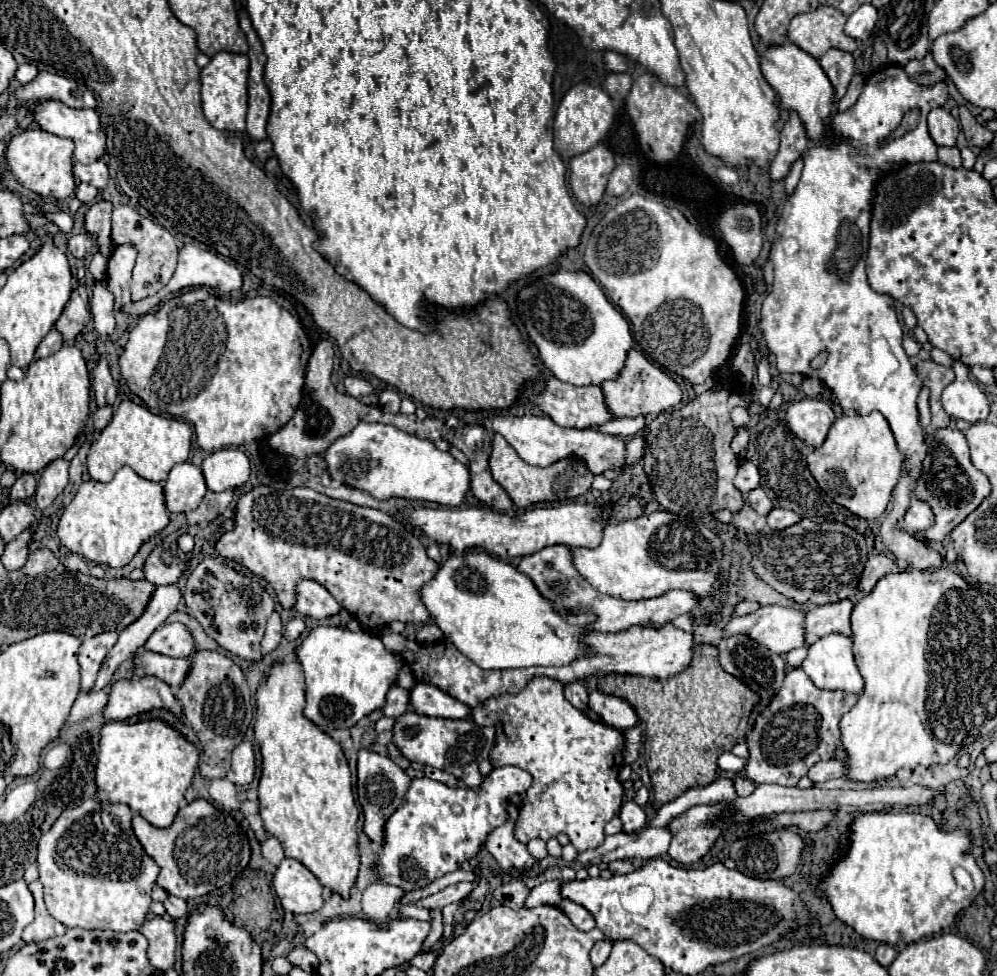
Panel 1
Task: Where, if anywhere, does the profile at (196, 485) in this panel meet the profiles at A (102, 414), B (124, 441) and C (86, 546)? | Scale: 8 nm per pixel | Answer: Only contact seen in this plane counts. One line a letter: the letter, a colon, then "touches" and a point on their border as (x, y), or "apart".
A: apart
B: touches (172, 467)
C: touches (164, 498)

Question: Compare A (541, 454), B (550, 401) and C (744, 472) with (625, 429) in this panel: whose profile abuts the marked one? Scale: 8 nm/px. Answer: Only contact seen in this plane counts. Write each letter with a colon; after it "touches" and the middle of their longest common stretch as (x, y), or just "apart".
A: touches (605, 432)
B: touches (602, 423)
C: apart

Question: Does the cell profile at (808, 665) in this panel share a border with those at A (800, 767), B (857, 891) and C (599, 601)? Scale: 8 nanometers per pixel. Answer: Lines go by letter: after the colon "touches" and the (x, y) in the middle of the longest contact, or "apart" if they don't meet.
A: touches (824, 688)
B: apart
C: apart

